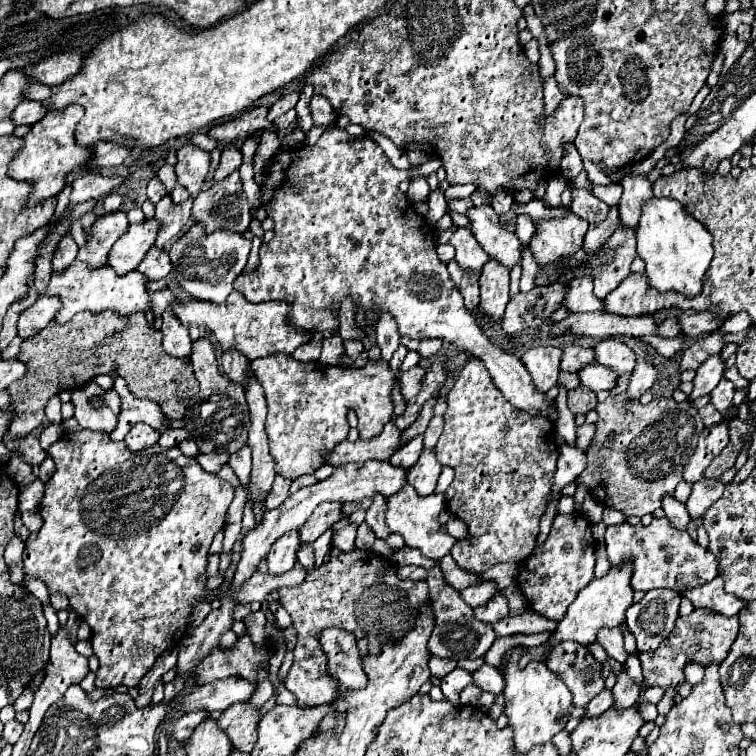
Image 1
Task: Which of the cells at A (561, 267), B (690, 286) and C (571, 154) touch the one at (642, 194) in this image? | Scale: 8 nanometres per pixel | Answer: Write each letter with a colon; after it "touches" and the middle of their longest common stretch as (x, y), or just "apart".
A: touches (627, 225)
B: touches (641, 209)
C: apart

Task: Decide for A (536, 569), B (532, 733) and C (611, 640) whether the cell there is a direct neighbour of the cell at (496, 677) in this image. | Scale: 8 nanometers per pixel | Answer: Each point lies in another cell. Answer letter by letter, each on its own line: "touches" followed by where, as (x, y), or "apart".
A: apart
B: touches (503, 681)
C: apart

